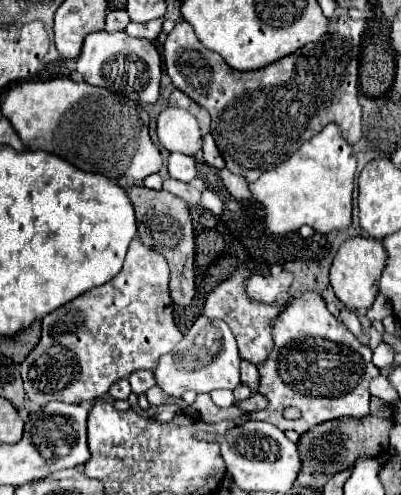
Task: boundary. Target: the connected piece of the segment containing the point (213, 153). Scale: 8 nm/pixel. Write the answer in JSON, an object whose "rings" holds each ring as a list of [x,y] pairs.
{"rings":[[[207,133],[203,137],[203,153],[205,153],[205,161],[215,167],[215,169],[225,169],[225,159],[221,159],[221,153],[213,141],[213,137]]]}

